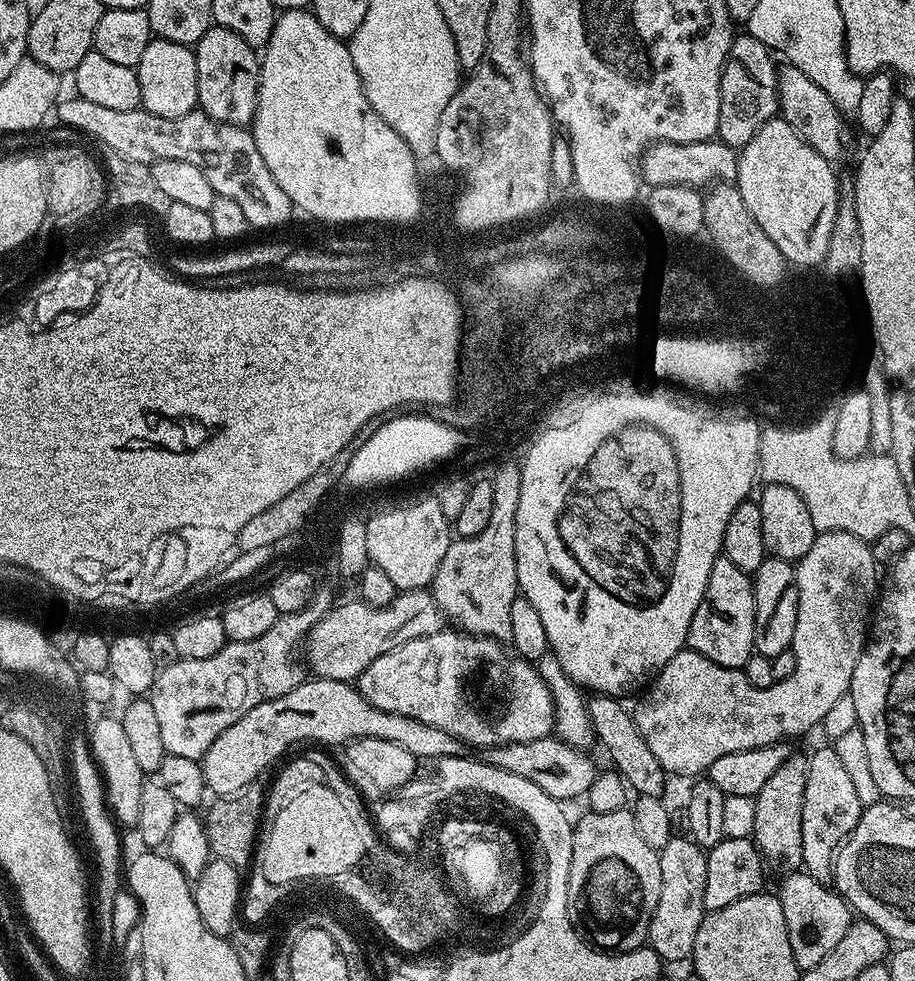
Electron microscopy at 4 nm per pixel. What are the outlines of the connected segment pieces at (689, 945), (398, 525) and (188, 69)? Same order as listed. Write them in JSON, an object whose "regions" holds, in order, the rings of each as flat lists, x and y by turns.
{"regions":[[[684,834,673,835,664,848,659,849,662,866,662,894,658,894,658,906,648,927,647,947,660,956,661,961,676,964,679,960,687,961,694,950,694,938,698,935,698,926,702,926,706,909,706,862,705,849,694,843]],[[434,498,416,500,413,504,392,508,389,512,380,512,377,516,368,516,366,521,369,561,390,577,397,593,427,589,434,574,438,574,438,566,442,566,442,558,446,558,446,550,454,539,450,522,446,514,442,514,442,506,438,506]],[[153,38,135,66,138,86,142,90,141,105,161,118,178,118,193,111,198,104,198,66,196,53,187,44]]]}

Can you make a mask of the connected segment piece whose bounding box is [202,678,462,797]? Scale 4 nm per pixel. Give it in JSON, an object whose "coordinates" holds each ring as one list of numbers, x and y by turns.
{"coordinates":[[319,678,305,679,290,694,282,694,282,698,274,698,262,702,262,706,254,706,246,718,238,718,230,730,226,730,216,739,214,746,206,750,204,759,204,782,207,791,213,797,234,794,234,790,242,790,251,780,257,779,263,768,268,768,291,744,300,744,303,740,317,740,320,744,347,745,362,738,382,738,386,742,398,742,398,746,406,746,411,756,423,758,432,756,461,755,462,745,458,738,446,734,446,730,438,730,436,726,426,726,426,722,418,722,414,718,406,718,402,714,390,714,386,710,378,710,363,694,359,687,353,686,347,680,322,680]]}

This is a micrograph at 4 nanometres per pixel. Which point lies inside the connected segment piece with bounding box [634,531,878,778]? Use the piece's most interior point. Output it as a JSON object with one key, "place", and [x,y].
{"place":[695,711]}

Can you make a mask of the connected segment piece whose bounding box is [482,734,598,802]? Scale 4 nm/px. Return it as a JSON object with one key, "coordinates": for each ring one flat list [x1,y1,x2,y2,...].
{"coordinates":[[549,734,530,742,510,742,485,748,482,759,486,764,510,770,510,774,518,774,518,778,526,778,526,782,534,782,534,786,538,786,538,790,546,790,550,798,569,802,575,796,587,797,590,786,596,781,598,767,596,768,595,762,588,755,587,751,571,748,564,740]]}

